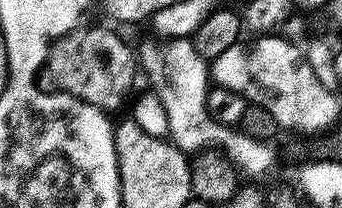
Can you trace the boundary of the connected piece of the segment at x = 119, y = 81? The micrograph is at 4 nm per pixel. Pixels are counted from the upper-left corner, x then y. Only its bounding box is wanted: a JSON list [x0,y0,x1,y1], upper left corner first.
[46,28,134,112]

